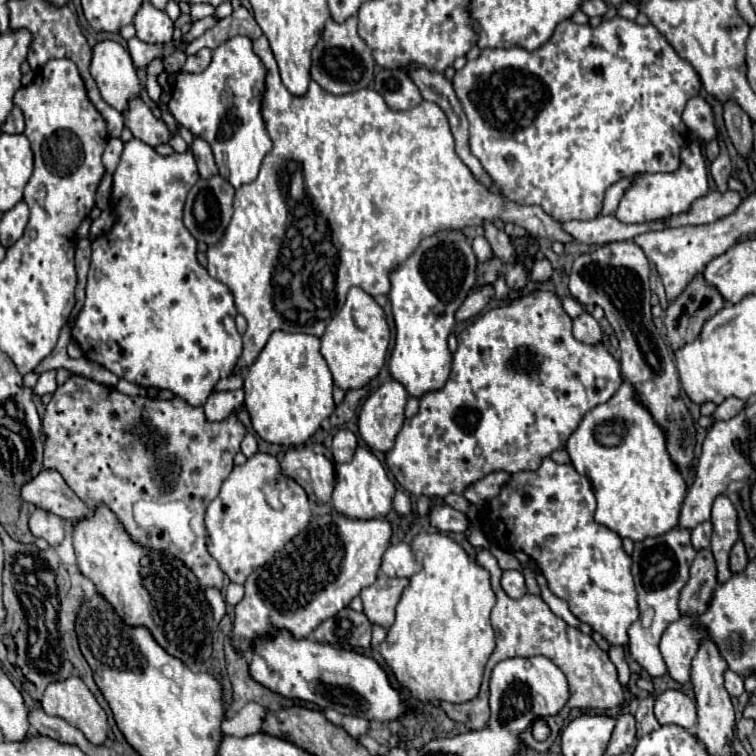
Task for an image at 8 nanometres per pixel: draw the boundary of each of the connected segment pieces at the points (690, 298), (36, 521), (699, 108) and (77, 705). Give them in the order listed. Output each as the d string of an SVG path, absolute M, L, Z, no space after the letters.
M698 273L690 285L670 301L664 313L664 325L668 329L668 339L672 349L682 347L698 337L706 319L710 319L718 309L726 305L724 297L714 289L702 273Z
M36 509L30 515L30 531L34 537L42 537L46 539L52 547L58 545L64 539L64 519L60 519L54 513L48 513L44 509Z
M692 97L684 109L684 123L690 133L712 141L716 137L716 123L714 123L714 113L712 105L704 97Z
M68 677L66 681L56 681L50 683L44 691L44 697L40 701L42 709L52 715L52 717L62 717L64 721L68 721L70 725L78 727L86 739L94 745L102 745L106 741L108 735L108 717L106 711L100 707L100 703L96 701L96 697L90 693L90 689L84 685L84 681L80 677Z

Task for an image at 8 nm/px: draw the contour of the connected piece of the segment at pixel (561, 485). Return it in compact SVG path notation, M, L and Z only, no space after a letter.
M544 457L536 471L520 471L512 475L512 479L504 483L504 487L496 495L496 501L500 503L500 507L490 507L492 511L486 521L486 535L492 537L492 529L496 529L496 543L510 553L526 553L542 571L548 589L558 599L568 603L572 615L604 635L608 643L626 645L628 627L640 617L636 587L630 573L632 561L622 549L622 539L608 527L594 521L596 499L588 477L580 475L570 463L560 465L550 457Z

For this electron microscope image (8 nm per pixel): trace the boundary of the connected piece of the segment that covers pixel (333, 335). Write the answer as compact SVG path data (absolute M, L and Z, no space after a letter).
M350 287L342 311L330 321L320 341L320 353L330 367L334 385L344 391L350 391L364 387L384 367L390 343L390 327L382 307L374 301L374 297L364 293L360 287Z

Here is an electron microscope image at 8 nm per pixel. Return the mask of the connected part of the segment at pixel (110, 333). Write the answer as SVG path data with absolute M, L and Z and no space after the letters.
M132 137L128 143L124 143L124 151L120 157L120 163L114 171L114 187L112 187L112 195L118 195L118 199L114 201L114 209L118 215L118 221L114 223L114 227L96 237L92 241L92 261L90 261L90 271L88 271L88 285L86 285L86 301L84 307L80 309L74 327L72 327L72 337L78 343L78 347L84 351L86 359L94 361L96 365L112 371L114 375L136 383L140 387L154 387L154 389L168 389L172 391L176 397L182 397L186 403L190 403L192 407L202 407L208 399L208 395L214 391L214 385L222 379L228 377L234 367L236 361L242 355L242 337L236 331L236 307L234 307L234 297L230 293L230 289L226 289L226 285L222 285L220 281L214 281L208 271L198 263L196 259L196 239L188 233L188 229L182 223L182 211L184 211L184 201L188 191L192 189L192 185L198 181L198 169L196 169L196 161L192 157L190 151L186 153L174 153L170 157L162 157L158 155L152 147L148 147L144 141L138 141L136 137Z

